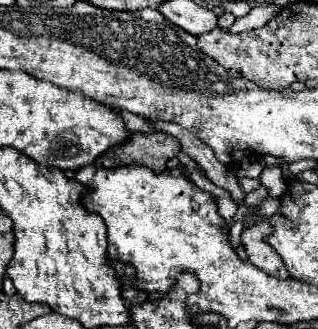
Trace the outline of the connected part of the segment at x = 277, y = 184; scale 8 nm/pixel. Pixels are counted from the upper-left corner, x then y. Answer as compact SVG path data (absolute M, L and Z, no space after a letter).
M267 167L259 181L269 191L269 197L281 197L281 193L285 191L285 181L279 167Z

